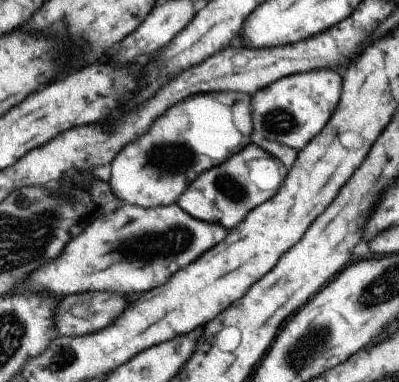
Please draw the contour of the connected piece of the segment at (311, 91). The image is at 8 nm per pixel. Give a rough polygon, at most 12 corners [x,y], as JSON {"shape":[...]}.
{"shape":[[310,70],[250,96],[252,131],[300,150],[338,102],[340,76]]}

